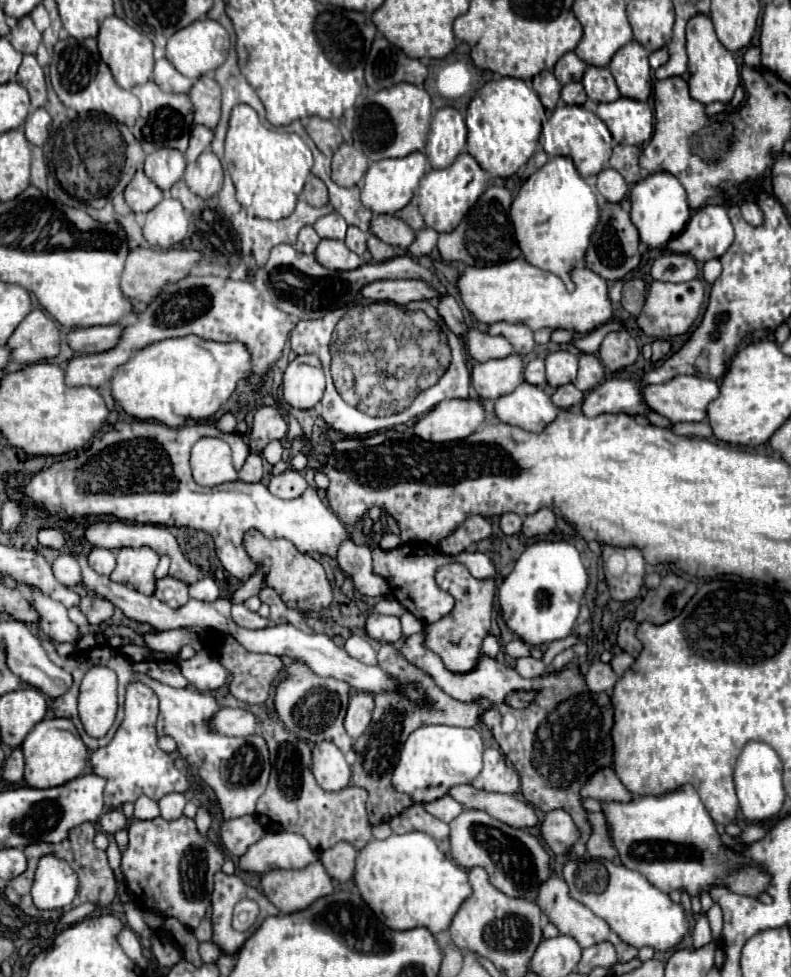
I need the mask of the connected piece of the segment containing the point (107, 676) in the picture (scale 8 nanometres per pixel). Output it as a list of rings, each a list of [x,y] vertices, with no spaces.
[[[97,665],[90,668],[84,675],[84,688],[80,686],[80,698],[78,698],[78,712],[80,720],[84,724],[84,730],[88,736],[102,738],[114,724],[118,709],[117,698],[117,677],[116,674],[107,667]]]

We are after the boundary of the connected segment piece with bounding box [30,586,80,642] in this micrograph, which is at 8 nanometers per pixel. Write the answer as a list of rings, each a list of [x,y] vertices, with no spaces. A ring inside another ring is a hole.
[[[30,586],[30,604],[40,614],[40,630],[54,642],[76,642],[80,638],[78,626],[70,622],[66,608],[46,596],[40,588]]]

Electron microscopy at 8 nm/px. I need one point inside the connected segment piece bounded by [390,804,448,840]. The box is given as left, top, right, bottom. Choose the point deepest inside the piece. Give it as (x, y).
(415, 819)

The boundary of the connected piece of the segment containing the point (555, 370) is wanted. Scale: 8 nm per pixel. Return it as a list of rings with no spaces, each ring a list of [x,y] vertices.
[[[556,350],[546,356],[546,382],[552,388],[574,382],[578,371],[578,356],[568,350]]]

